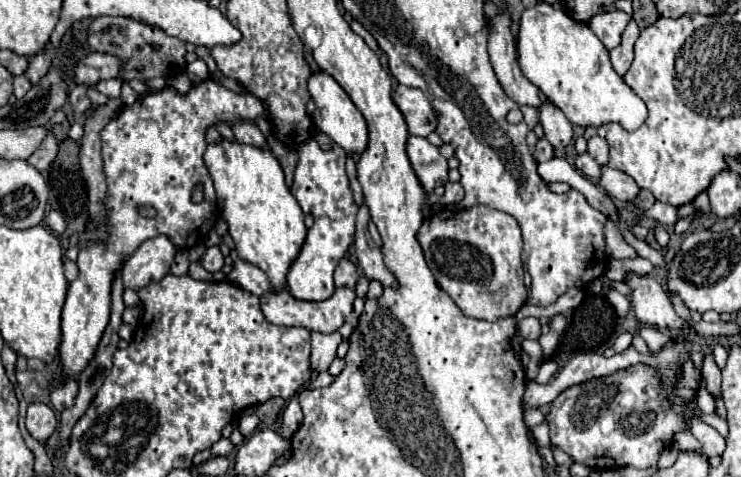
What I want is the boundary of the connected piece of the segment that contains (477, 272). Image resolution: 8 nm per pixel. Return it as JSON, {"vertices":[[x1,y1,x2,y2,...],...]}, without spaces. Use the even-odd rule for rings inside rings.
{"vertices":[[473,206,471,210,447,210,433,214,425,220,417,232,417,240,423,248,425,262,433,272,437,284,453,298,453,302,461,308,465,316,495,322,499,318,511,318,515,312,527,302,527,288,523,284,523,262,521,262,521,230,513,216,489,208,489,206]]}

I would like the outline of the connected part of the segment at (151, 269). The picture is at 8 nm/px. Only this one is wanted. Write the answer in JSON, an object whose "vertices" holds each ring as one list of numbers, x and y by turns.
{"vertices":[[165,236,145,240,123,266,123,286,139,290,151,282,161,282,169,274,175,252,175,246]]}

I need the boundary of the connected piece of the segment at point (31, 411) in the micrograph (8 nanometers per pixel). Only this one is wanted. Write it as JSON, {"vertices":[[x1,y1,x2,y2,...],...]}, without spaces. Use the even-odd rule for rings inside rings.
{"vertices":[[33,402,27,408,25,426,27,426,29,434,35,440,45,442,55,432,55,428,57,428,57,418,55,418,53,408,47,406,47,404,43,404,43,402]]}

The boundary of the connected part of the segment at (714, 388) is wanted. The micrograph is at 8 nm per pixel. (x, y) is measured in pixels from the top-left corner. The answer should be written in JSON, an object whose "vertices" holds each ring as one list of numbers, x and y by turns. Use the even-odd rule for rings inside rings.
{"vertices":[[705,354,703,358,703,376,707,380,707,390,713,394,713,396,721,396,721,370,719,366,715,364,715,358,713,354]]}

